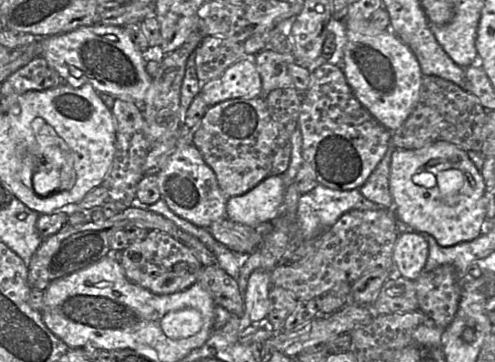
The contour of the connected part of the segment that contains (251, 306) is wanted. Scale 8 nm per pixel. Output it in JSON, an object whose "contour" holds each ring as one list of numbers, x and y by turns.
{"contour":[[257,269,251,273,243,295,244,317,247,322,267,321,269,292,272,287,271,272]]}

